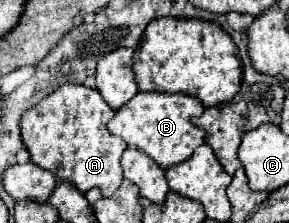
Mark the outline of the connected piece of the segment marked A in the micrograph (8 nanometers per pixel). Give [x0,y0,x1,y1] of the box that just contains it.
[20,83,126,197]

